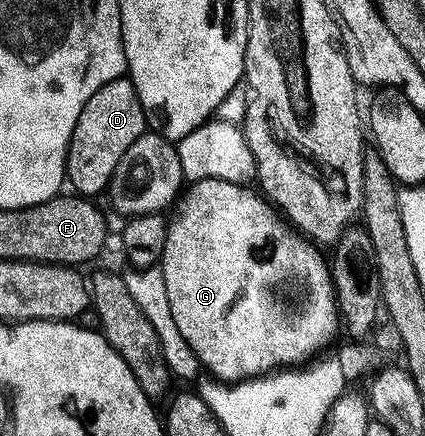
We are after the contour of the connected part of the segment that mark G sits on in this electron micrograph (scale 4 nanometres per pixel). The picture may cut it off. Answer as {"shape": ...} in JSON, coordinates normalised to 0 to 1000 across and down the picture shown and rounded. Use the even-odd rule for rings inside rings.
{"shape":[[[480,411],[475,417],[459,417],[449,424],[426,447],[424,461],[416,466],[414,484],[419,482],[419,493],[412,500],[405,500],[400,509],[400,530],[395,532],[395,560],[391,562],[391,576],[386,578],[386,587],[381,589],[376,603],[376,626],[384,638],[384,651],[393,665],[393,683],[395,697],[402,700],[402,725],[405,734],[414,739],[414,750],[424,752],[426,771],[442,784],[442,789],[452,798],[452,807],[459,810],[459,817],[473,830],[473,837],[496,849],[492,853],[506,869],[511,869],[520,878],[534,881],[553,881],[576,876],[581,869],[600,869],[614,867],[619,860],[631,860],[638,853],[661,851],[666,844],[701,844],[708,842],[713,835],[727,833],[732,823],[741,819],[736,817],[746,803],[758,803],[765,798],[767,791],[774,789],[776,782],[784,780],[786,773],[793,771],[795,761],[800,766],[800,718],[795,709],[795,683],[788,674],[786,665],[786,647],[784,633],[779,628],[779,612],[772,608],[769,594],[767,601],[758,594],[760,576],[751,571],[746,562],[732,548],[708,539],[701,534],[694,521],[685,518],[680,509],[673,507],[671,498],[614,443],[600,440],[595,445],[593,433],[581,431],[576,424],[560,424],[555,420],[532,420],[520,417],[513,411]],[[541,546],[560,546],[560,557],[541,555]]]}

